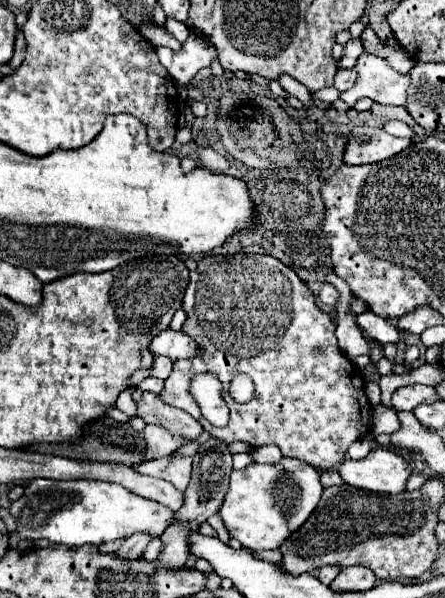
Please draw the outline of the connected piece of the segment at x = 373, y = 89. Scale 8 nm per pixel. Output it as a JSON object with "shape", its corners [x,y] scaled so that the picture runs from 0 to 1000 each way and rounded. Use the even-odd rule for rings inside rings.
{"shape":[[[813,89],[800,102],[800,139],[791,149],[764,156],[764,166],[787,179],[813,162],[858,176],[912,176],[921,125],[903,125],[840,89]]]}

